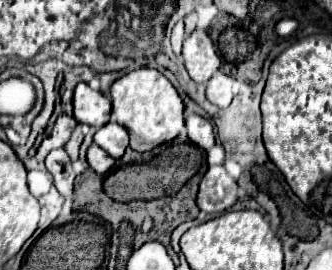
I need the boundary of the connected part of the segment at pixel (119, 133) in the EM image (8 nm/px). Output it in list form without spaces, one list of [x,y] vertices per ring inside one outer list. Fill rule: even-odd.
[[[109,122],[95,132],[95,144],[99,148],[103,148],[109,156],[119,160],[129,146],[129,134],[123,126],[119,126],[115,122]]]

